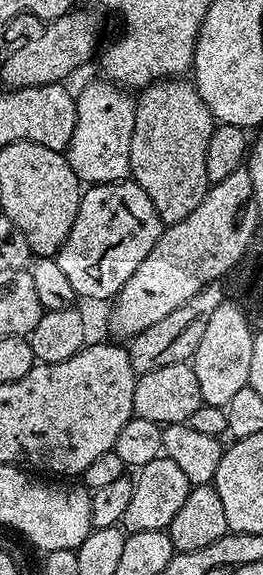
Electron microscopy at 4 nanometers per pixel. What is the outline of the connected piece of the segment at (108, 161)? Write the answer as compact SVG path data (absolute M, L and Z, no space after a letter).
M110 79L91 81L75 97L77 123L65 156L80 182L88 186L128 180L129 143L133 143L136 98Z

